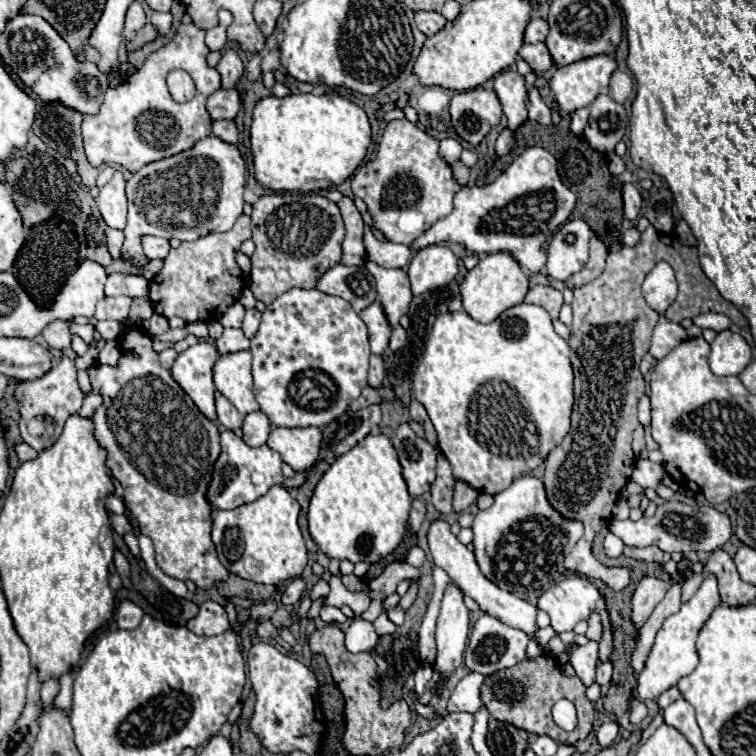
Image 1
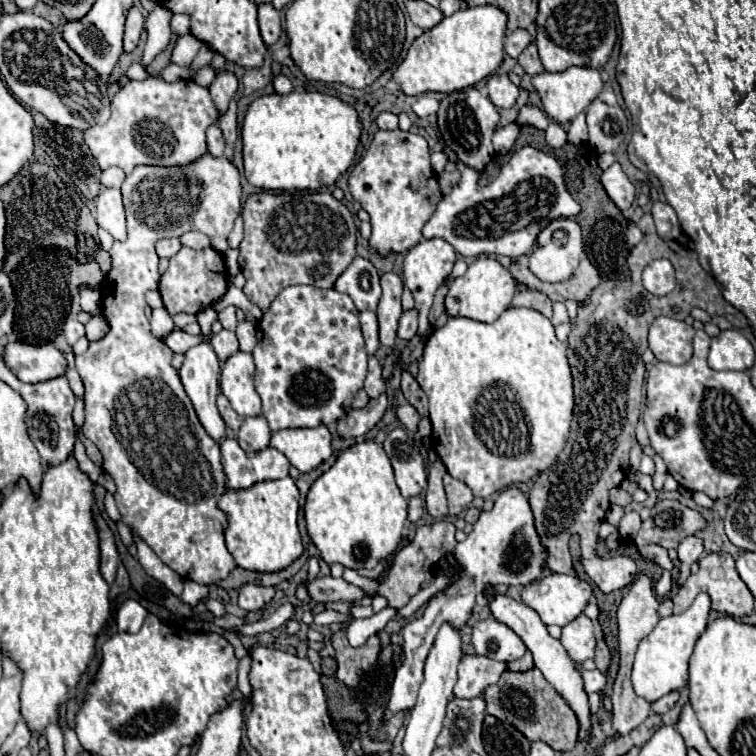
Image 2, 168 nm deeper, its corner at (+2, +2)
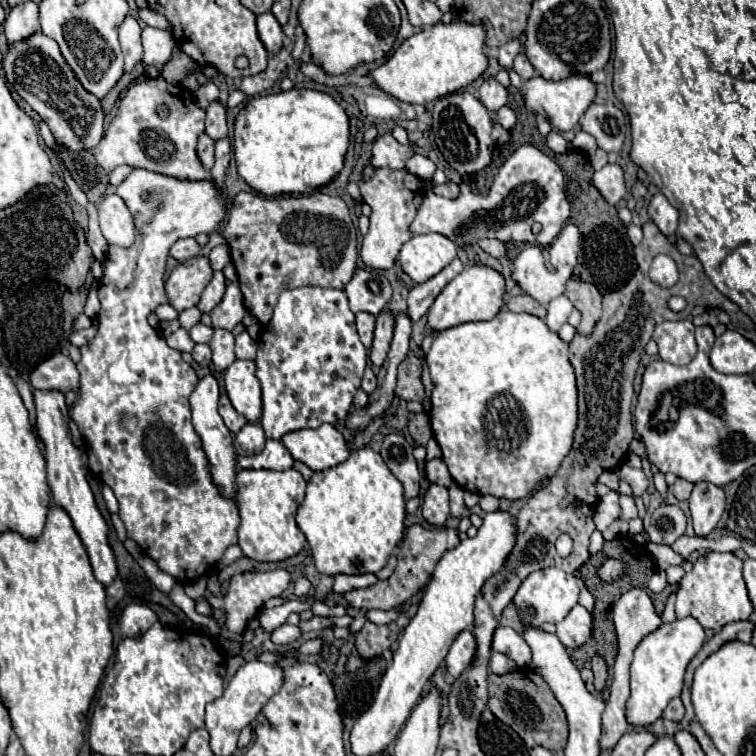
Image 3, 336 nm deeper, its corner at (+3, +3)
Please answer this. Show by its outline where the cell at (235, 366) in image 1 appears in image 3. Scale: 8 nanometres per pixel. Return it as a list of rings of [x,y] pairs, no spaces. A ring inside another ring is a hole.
[[[235,360],[225,370],[225,390],[233,408],[249,422],[261,418],[261,384],[255,376],[253,360]]]

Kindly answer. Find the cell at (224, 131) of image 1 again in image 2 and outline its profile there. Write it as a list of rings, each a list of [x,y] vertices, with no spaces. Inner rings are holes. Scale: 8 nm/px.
[[[210,125],[206,131],[206,143],[208,143],[208,153],[212,153],[212,157],[222,157],[224,155],[224,137],[218,125]]]

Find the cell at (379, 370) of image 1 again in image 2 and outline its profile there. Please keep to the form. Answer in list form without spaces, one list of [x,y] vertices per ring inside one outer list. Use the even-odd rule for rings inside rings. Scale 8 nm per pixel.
[[[368,357],[368,375],[364,381],[364,391],[368,393],[368,397],[378,397],[380,393],[384,393],[384,381],[382,381],[382,367],[378,363],[376,357]]]

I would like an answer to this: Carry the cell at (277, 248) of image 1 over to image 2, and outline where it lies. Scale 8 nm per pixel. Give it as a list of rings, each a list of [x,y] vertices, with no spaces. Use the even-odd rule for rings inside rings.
[[[290,191],[290,193],[254,193],[246,199],[242,207],[244,217],[244,239],[240,243],[240,269],[246,277],[244,293],[252,303],[256,303],[262,313],[268,311],[276,295],[290,285],[314,285],[314,287],[334,287],[336,277],[356,257],[356,225],[348,207],[334,199],[332,193],[310,193],[310,191]]]

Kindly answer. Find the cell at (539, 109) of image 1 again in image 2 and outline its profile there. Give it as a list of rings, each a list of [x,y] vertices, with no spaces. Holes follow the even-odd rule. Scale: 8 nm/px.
[[[522,107],[516,117],[516,125],[534,125],[536,129],[546,129],[548,123],[548,117],[538,107]]]

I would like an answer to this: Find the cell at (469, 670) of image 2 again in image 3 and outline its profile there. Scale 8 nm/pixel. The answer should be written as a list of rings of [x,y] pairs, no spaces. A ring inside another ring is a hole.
[[[463,630],[463,632],[455,638],[455,642],[451,644],[449,654],[447,654],[447,658],[445,658],[447,672],[449,672],[453,678],[459,678],[459,676],[469,668],[469,664],[475,660],[475,652],[477,652],[475,636],[473,636],[469,630]]]

